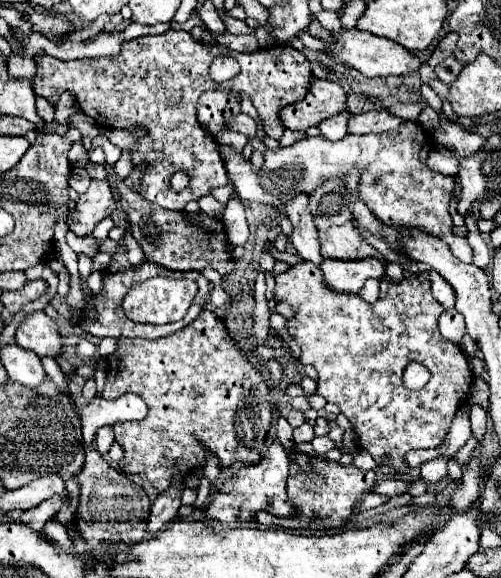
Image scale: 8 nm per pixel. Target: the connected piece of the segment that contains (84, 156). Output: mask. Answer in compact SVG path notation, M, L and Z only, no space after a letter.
M82 139L80 141L76 141L74 145L72 145L72 149L70 149L70 163L74 165L74 167L86 167L88 163L90 163L90 159L88 159L88 151L84 149L84 145L82 145Z

